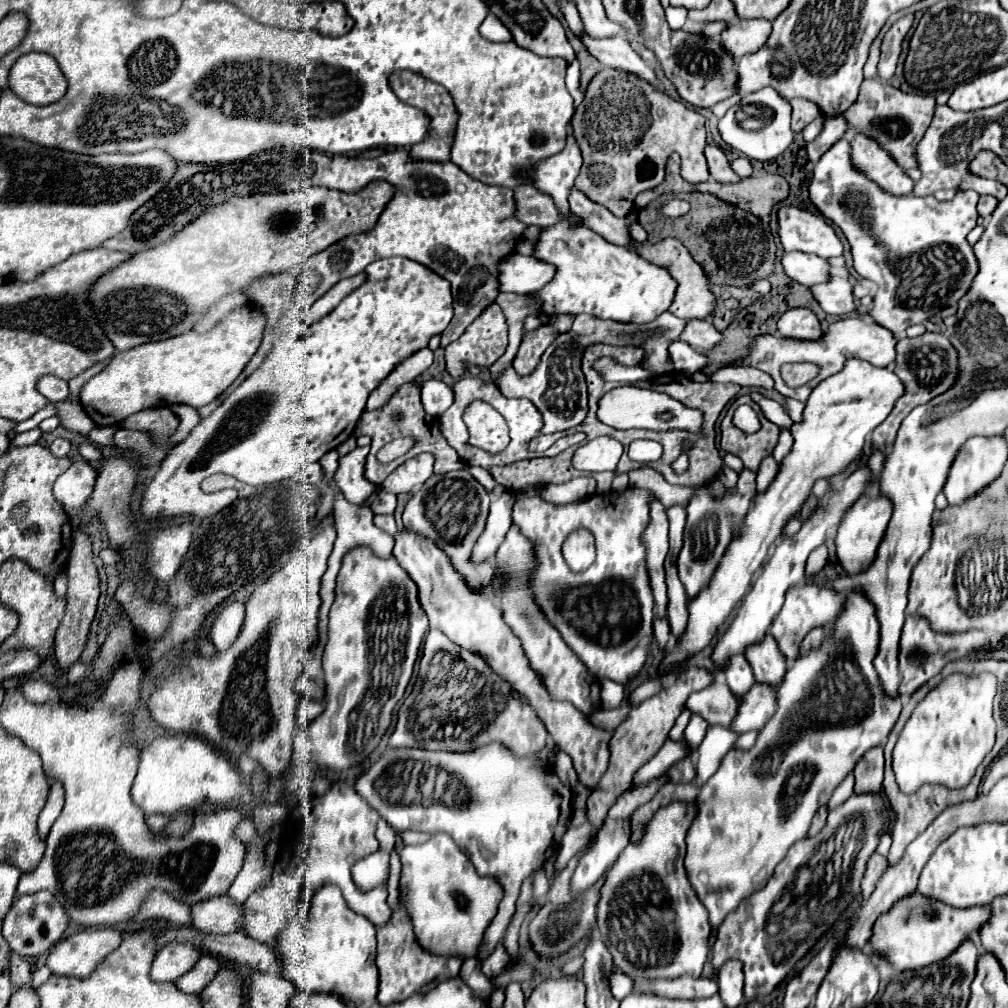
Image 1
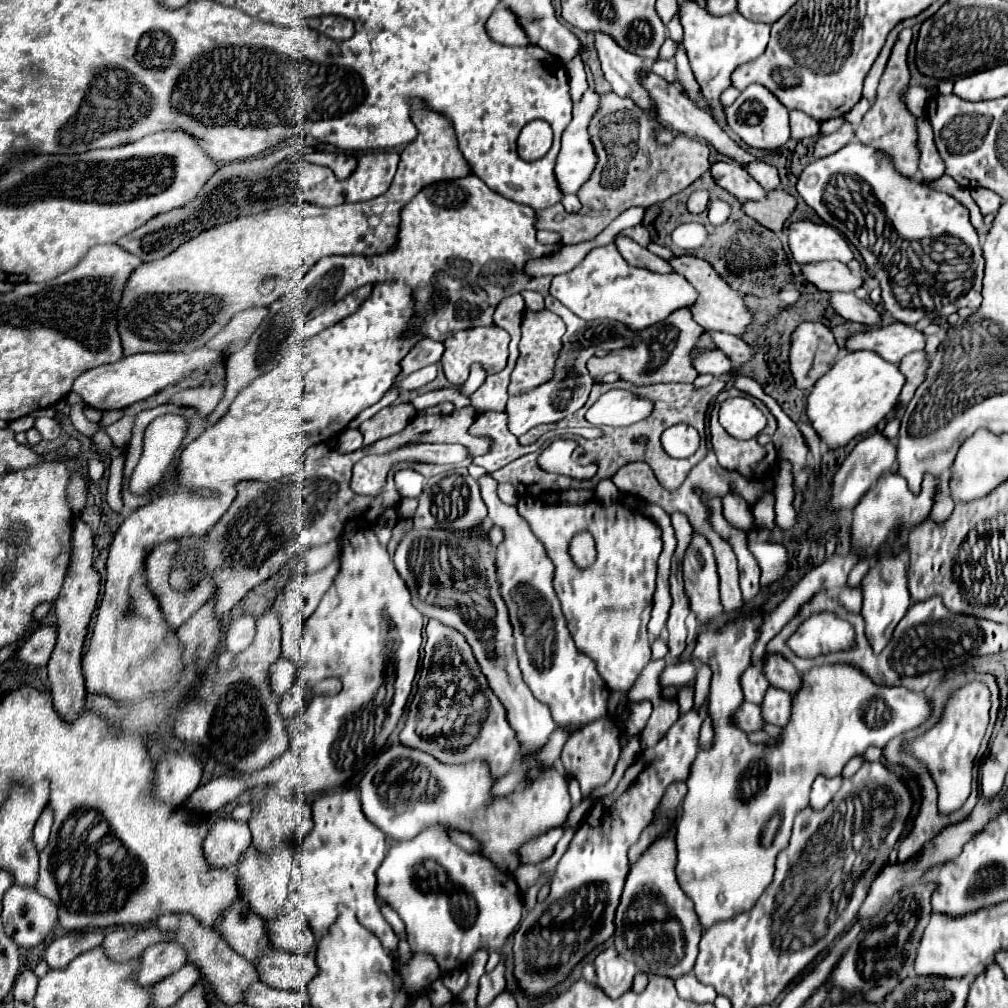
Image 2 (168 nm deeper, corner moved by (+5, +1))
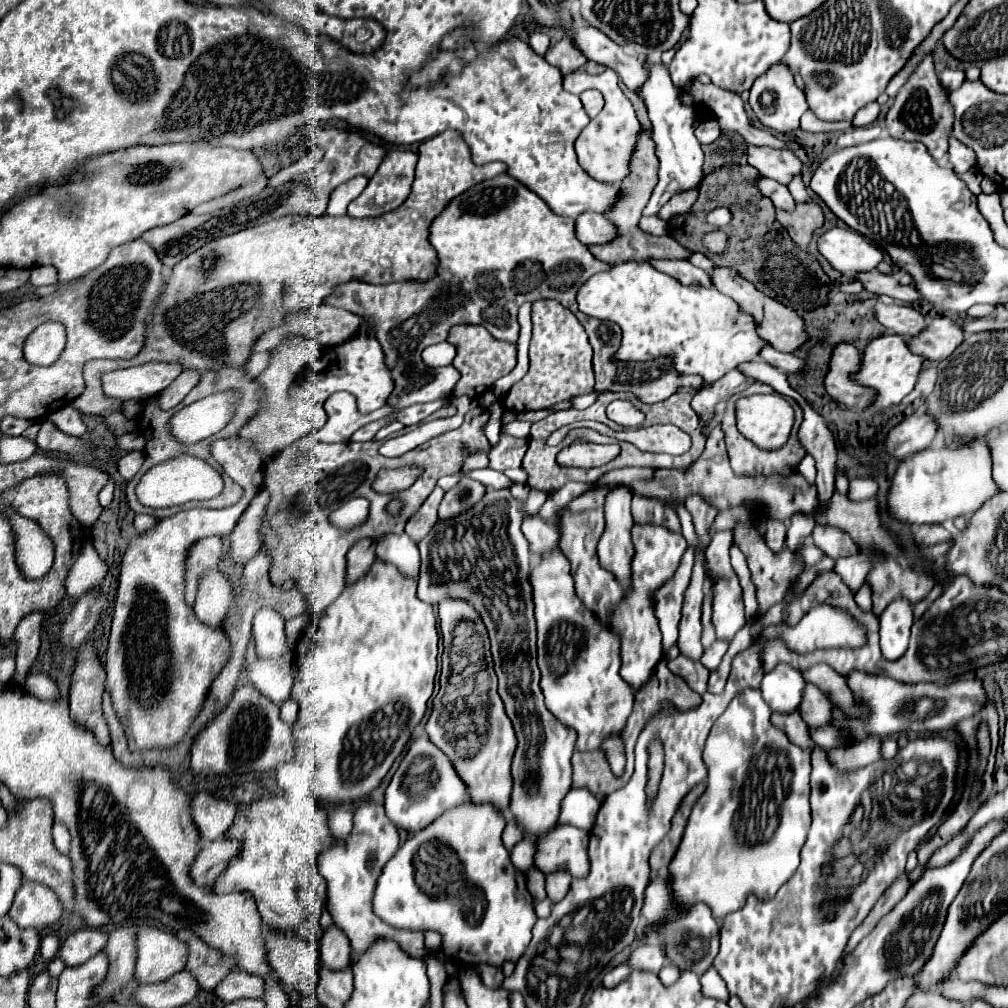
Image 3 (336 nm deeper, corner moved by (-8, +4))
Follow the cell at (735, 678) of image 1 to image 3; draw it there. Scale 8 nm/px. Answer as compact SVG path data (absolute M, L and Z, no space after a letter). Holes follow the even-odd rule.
M778 664L772 672L764 674L760 690L774 712L790 714L800 708L806 684L808 682L804 680L800 670L788 664Z

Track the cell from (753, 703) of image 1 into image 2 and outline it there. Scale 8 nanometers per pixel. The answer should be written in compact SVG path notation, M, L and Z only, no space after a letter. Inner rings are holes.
M769 687L763 697L763 703L761 703L763 721L783 727L787 723L789 709L791 709L791 693L787 693L783 689Z

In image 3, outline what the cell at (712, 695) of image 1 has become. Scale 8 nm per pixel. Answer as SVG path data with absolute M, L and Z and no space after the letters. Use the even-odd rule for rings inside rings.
M774 712L772 714L772 722L788 734L790 742L798 744L800 748L804 750L812 750L816 746L816 742L810 738L810 730L808 730L808 724L802 720L802 716L798 712L792 712L792 714L778 714Z

